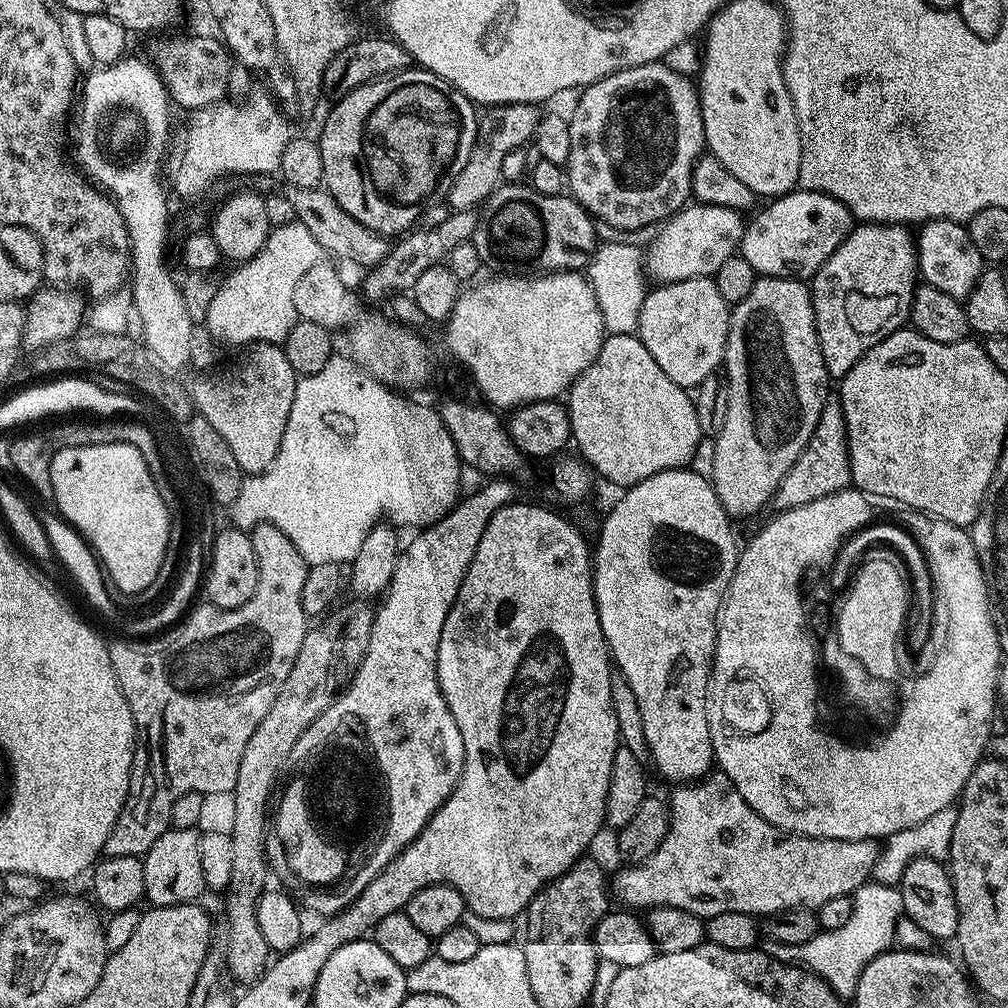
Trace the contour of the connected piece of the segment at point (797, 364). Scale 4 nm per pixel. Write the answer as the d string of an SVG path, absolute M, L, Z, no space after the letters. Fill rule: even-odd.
M760 276L754 290L731 309L728 345L724 351L723 371L728 378L726 422L714 437L712 448L712 489L718 494L729 517L752 516L776 495L782 478L802 454L822 406L830 398L830 377L816 333L816 319L809 285L787 276Z

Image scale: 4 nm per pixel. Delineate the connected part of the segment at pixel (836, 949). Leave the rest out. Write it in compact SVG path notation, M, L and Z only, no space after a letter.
M865 882L856 889L852 896L850 918L838 930L819 931L810 942L800 944L796 949L788 944L779 944L773 940L764 940L762 951L784 964L797 960L815 976L820 976L841 998L855 997L858 978L862 970L874 958L893 947L895 938L895 922L902 916L902 894L899 887L886 884Z

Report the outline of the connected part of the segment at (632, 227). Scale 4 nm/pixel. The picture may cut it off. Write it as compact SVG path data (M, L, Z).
M663 62L643 64L615 72L598 82L589 84L577 96L580 97L576 100L576 109L573 110L572 116L570 115L568 120L570 154L566 165L566 188L572 199L587 209L601 225L609 224L610 227L617 228L620 232L636 232L639 228L650 227L651 224L659 225L689 203L692 195L692 171L700 157L705 155L706 145L704 143L704 127L702 126L702 110L700 109L700 94L697 85L687 75L676 73Z

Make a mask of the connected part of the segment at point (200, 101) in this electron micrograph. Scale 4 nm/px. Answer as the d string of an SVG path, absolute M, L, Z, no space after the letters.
M190 36L182 38L178 43L174 42L169 47L162 47L161 55L158 58L158 71L161 79L164 81L164 87L168 91L169 99L180 109L186 108L185 111L191 112L216 102L223 101L227 95L227 78L232 63L230 54L223 41L217 37L208 36Z

